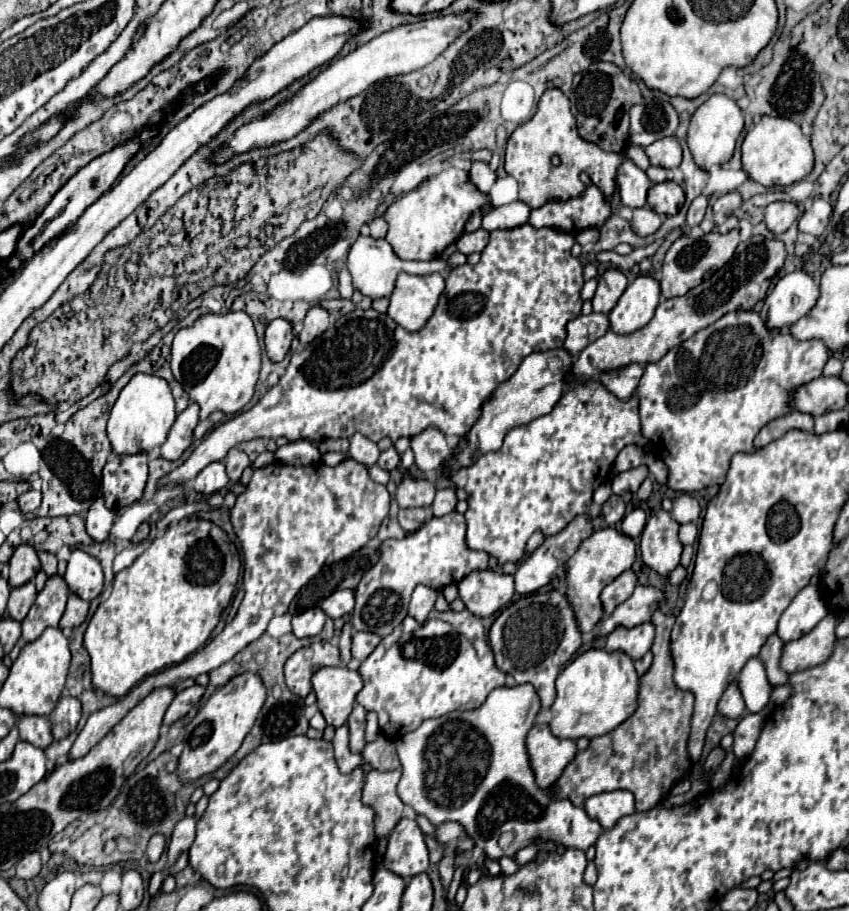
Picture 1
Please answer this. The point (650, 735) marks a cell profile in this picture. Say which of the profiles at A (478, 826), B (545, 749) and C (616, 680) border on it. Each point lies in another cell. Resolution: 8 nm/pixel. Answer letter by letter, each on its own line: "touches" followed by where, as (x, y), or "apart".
A: touches (562, 799)
B: touches (563, 769)
C: touches (627, 717)

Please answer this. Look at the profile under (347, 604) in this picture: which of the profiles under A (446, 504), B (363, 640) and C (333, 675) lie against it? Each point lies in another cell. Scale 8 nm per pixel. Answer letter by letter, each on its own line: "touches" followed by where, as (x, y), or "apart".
A: apart
B: apart
C: apart

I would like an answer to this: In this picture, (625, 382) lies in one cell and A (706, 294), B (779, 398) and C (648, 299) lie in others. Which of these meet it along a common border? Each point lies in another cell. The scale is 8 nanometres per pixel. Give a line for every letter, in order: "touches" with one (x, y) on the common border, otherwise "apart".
A: touches (619, 367)
B: touches (639, 379)
C: apart

